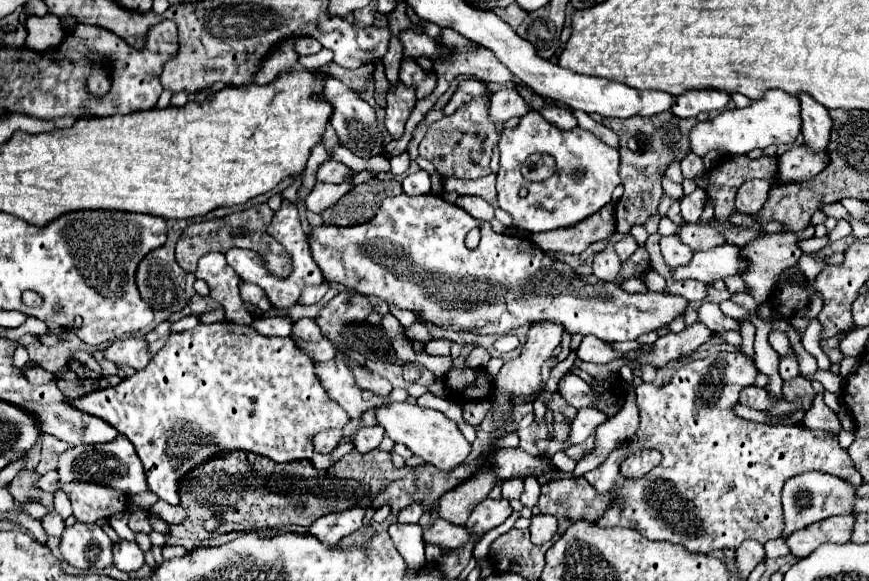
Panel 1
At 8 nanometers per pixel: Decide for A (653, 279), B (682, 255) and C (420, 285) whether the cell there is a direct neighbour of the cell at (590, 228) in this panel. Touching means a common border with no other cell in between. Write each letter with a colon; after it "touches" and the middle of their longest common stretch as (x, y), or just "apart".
A: apart
B: apart
C: touches (538, 246)

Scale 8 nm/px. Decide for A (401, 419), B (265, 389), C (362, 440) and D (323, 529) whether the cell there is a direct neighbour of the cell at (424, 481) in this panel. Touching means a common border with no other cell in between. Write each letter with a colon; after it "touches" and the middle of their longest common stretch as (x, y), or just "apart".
A: touches (446, 470)
B: touches (232, 451)
C: touches (366, 452)
D: touches (334, 512)

